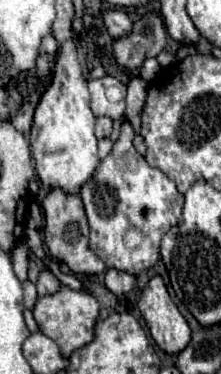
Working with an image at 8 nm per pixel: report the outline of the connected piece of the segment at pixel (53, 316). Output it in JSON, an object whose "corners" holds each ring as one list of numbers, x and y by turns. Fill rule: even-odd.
{"corners":[[62,285,54,295,38,297,32,311,40,331,60,345,64,357,70,357,76,349,88,345,94,339,94,323,98,317,98,309,100,309,98,301,88,291,74,291]]}

